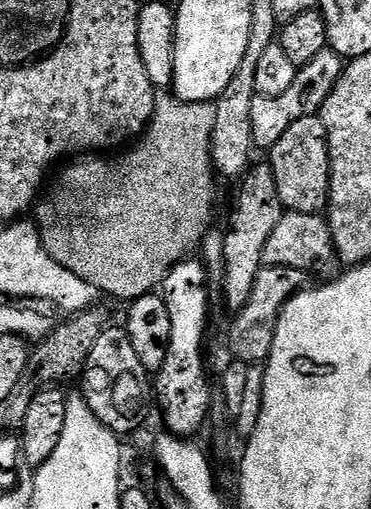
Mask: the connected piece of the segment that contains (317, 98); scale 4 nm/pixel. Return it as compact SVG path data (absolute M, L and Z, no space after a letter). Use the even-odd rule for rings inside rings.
M328 46L323 52L317 54L311 62L298 69L293 84L285 94L280 94L277 97L265 97L256 94L253 98L255 148L270 150L279 141L281 134L285 134L285 130L289 130L289 126L293 126L293 122L297 122L297 118L316 115L322 109L324 100L329 98L329 94L333 94L333 86L337 86L344 67L343 57L338 56Z

